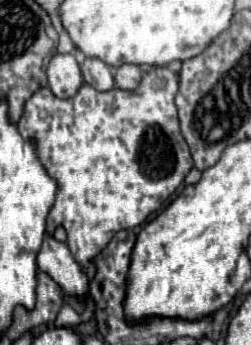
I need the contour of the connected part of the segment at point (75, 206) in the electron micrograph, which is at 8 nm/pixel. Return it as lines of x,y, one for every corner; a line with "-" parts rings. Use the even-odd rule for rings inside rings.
153,67
133,91
115,87
109,93
101,93
91,85
83,85
73,99
57,99
51,89
41,89
25,103
25,113
17,125
19,133
35,145
41,165
57,183
55,203
47,217
47,233
53,235
57,227
67,231
67,247
89,277
95,273
91,259
111,241
111,237
121,229
133,229
145,223
193,169
187,141
179,131
177,107
173,103
175,93
177,73
167,67

